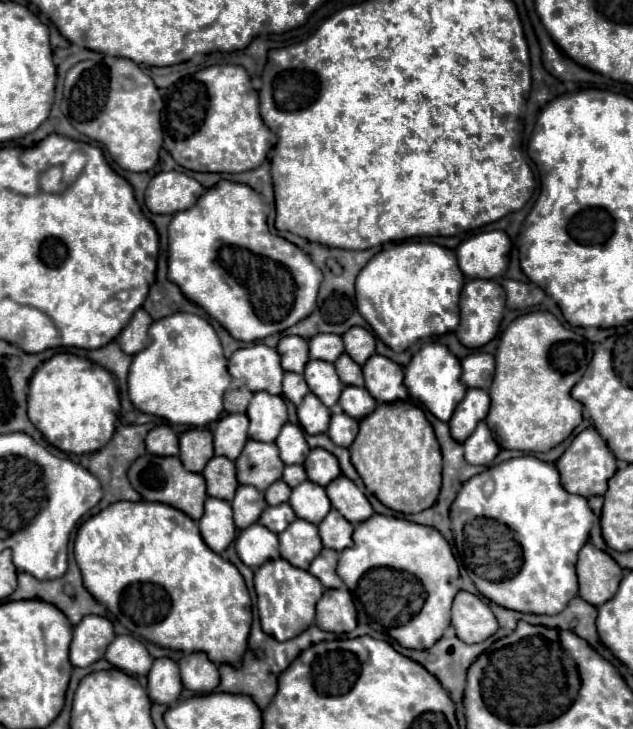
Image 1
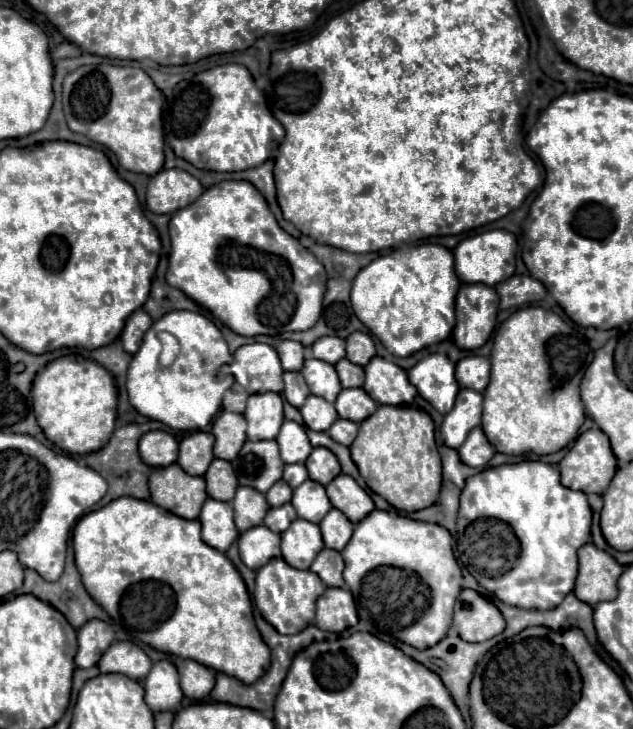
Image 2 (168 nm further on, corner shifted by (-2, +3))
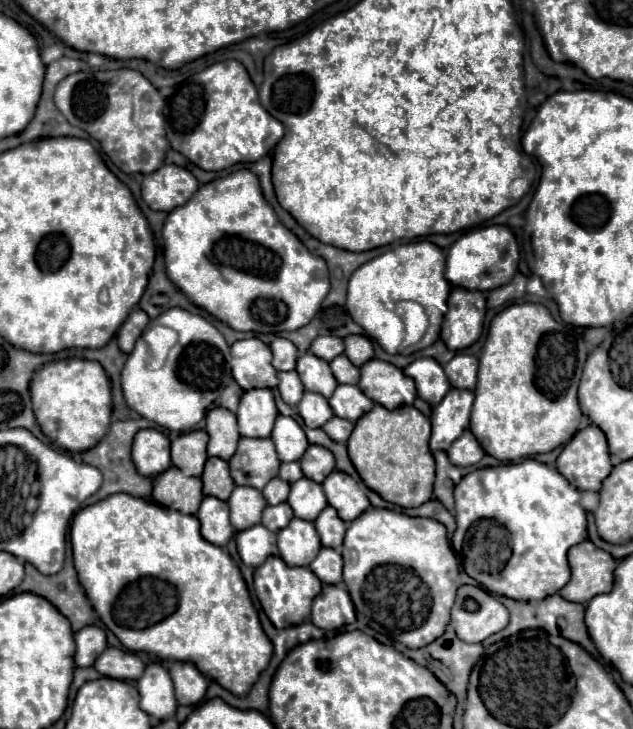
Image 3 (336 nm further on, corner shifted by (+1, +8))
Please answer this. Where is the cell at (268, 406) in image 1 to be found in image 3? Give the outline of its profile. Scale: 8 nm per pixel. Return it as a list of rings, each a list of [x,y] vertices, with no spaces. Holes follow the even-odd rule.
[[[248,390],[236,412],[238,432],[248,438],[268,438],[276,422],[278,408],[270,390]]]

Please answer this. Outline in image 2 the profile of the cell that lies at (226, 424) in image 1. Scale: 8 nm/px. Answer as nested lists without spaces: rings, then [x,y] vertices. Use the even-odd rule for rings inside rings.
[[[221,411],[219,417],[213,421],[213,435],[215,435],[215,457],[233,461],[241,451],[243,443],[247,441],[245,435],[247,421],[239,413]]]

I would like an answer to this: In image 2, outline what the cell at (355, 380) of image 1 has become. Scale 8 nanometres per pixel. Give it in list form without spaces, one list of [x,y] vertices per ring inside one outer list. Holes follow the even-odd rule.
[[[341,359],[335,365],[335,369],[337,369],[337,375],[339,375],[343,387],[363,387],[365,375],[363,375],[363,367],[361,365],[351,363],[349,359]]]

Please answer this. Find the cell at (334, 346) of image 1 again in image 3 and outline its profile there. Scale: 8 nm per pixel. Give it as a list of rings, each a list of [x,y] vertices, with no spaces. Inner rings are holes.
[[[336,336],[316,338],[316,340],[312,342],[310,352],[316,354],[318,358],[324,358],[326,362],[330,362],[330,360],[334,360],[336,356],[344,354],[344,340],[342,340],[342,338],[336,338]]]

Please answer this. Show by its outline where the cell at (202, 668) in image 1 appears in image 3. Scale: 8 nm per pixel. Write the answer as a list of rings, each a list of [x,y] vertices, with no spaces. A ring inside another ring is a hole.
[[[172,660],[166,662],[166,668],[172,674],[178,704],[196,706],[198,702],[202,702],[208,688],[208,680],[204,674],[200,674],[200,670],[194,664]]]

